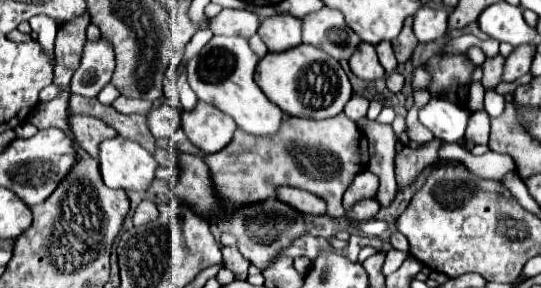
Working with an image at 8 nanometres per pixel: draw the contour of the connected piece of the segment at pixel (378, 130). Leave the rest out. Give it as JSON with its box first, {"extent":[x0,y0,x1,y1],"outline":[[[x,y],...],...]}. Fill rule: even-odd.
{"extent":[355,117,397,207],"outline":[[[367,117],[355,121],[355,125],[365,133],[369,139],[369,153],[371,163],[369,169],[379,175],[381,185],[375,195],[375,201],[379,201],[381,207],[389,207],[397,195],[395,185],[395,169],[393,169],[393,157],[395,157],[395,143],[397,137],[393,133],[391,125],[383,125],[379,121],[371,121]]]}

